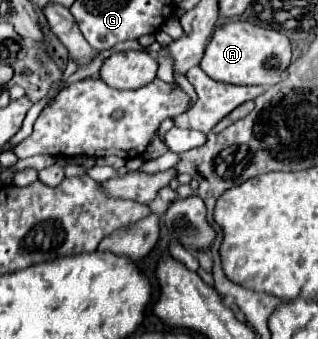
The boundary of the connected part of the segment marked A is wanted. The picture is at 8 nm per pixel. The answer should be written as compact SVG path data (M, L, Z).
M238 20L216 28L210 44L206 46L200 68L216 82L242 86L272 86L284 80L286 70L290 66L290 56L290 40L282 32Z

